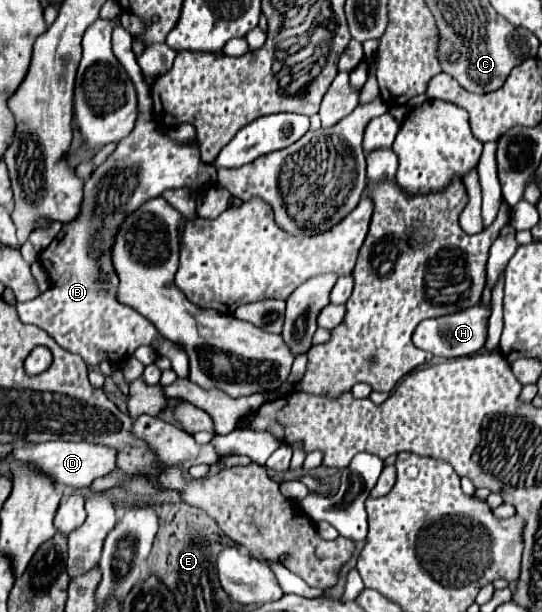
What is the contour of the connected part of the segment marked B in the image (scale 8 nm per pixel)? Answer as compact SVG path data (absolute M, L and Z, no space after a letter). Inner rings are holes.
M114 25L112 29L112 49L138 89L136 127L86 181L78 221L64 225L50 247L40 253L40 263L50 277L50 289L32 301L16 303L16 309L24 323L44 329L62 349L78 353L88 365L98 365L102 359L126 359L140 345L150 345L156 353L172 359L172 367L180 379L188 379L188 355L178 349L178 345L164 339L146 317L116 301L118 277L110 261L110 241L114 241L116 227L124 217L142 203L162 195L166 189L208 187L216 183L216 169L202 163L198 141L178 143L156 130L151 90L144 83L132 53L132 35L122 25ZM102 199L108 199L108 203L102 205Z

